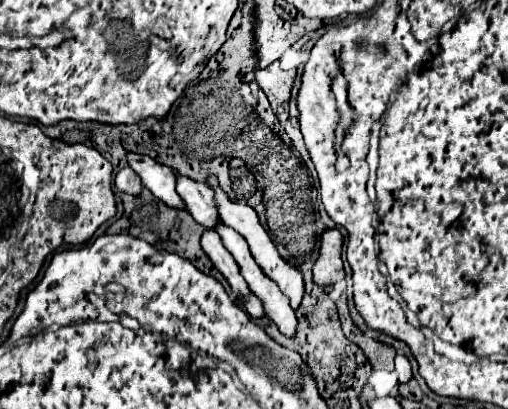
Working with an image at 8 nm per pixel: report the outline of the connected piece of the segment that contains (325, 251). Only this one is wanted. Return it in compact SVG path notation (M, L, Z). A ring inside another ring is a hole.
M326 229L322 233L320 241L320 253L314 263L314 283L320 287L334 285L336 281L344 279L344 267L342 267L342 235L338 229Z

